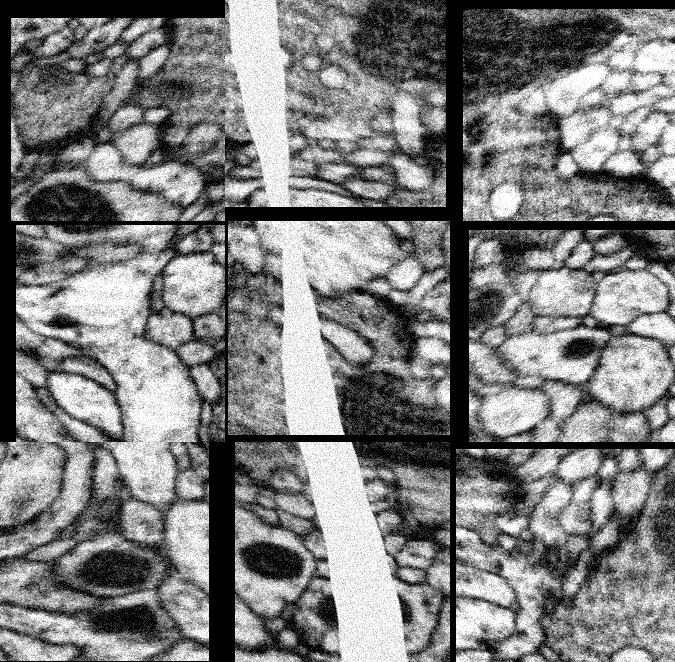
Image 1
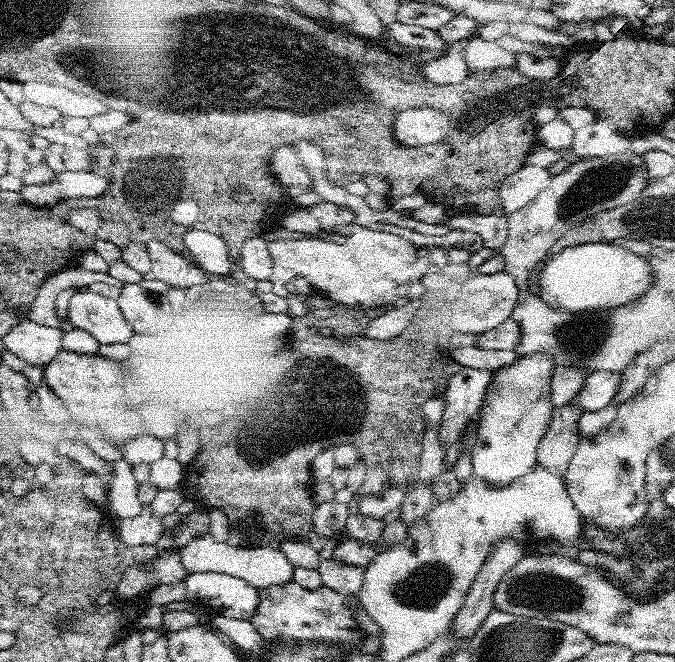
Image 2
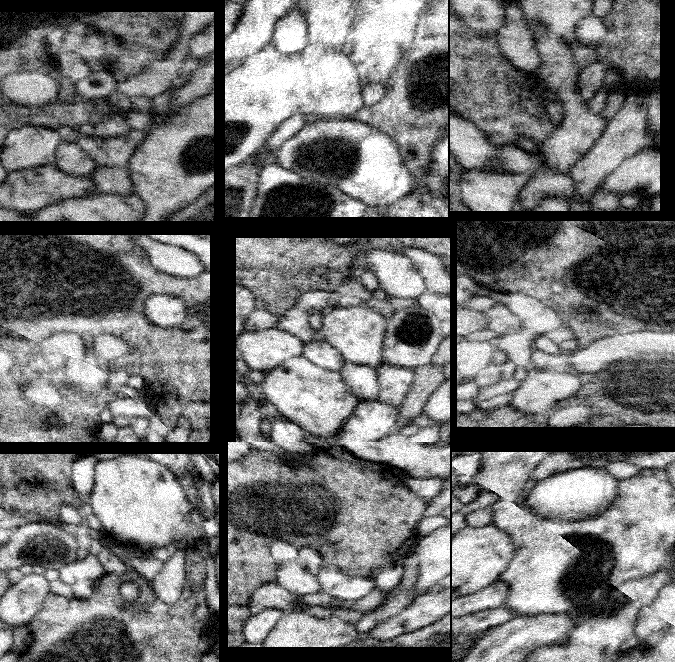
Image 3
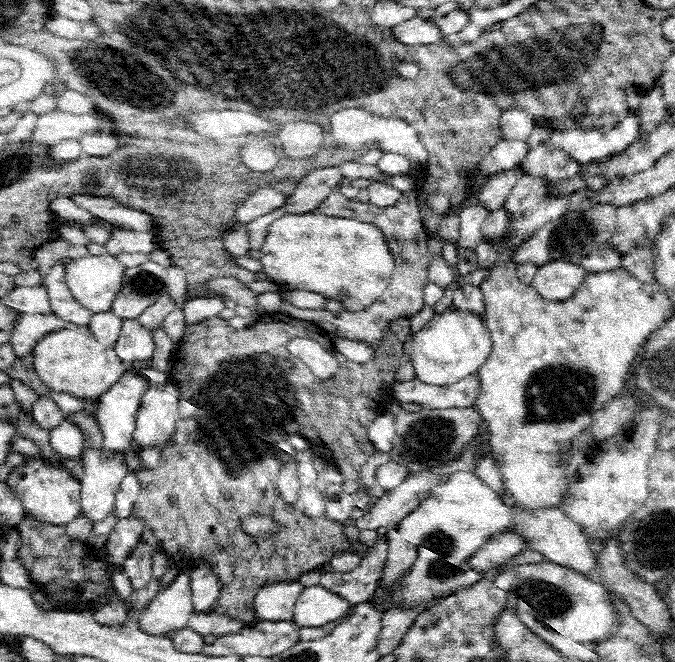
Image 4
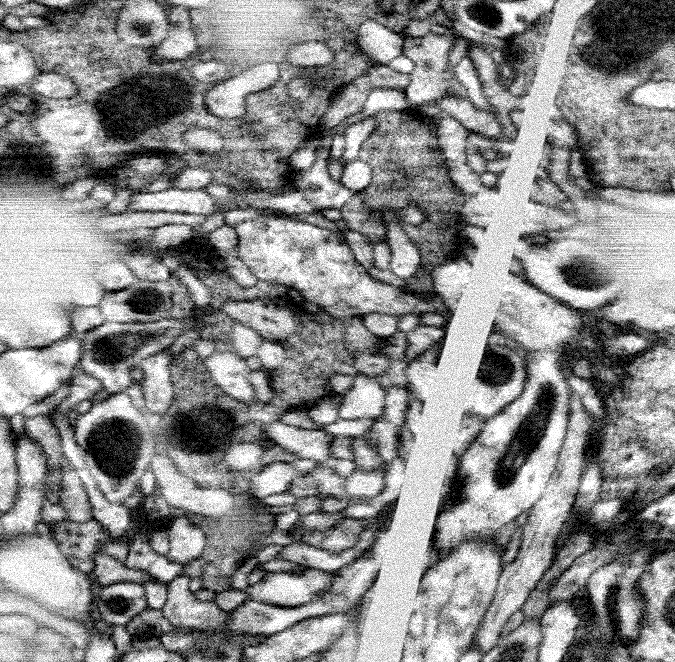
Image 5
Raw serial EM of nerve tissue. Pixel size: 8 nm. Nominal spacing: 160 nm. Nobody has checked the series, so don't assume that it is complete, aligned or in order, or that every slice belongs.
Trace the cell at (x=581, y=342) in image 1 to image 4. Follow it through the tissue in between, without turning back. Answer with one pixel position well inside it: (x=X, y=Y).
(x=118, y=411)

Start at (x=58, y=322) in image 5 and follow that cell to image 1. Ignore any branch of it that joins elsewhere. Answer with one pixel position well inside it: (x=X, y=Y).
(x=635, y=370)

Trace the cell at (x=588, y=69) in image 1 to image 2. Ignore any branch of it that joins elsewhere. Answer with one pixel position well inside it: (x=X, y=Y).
(x=77, y=107)

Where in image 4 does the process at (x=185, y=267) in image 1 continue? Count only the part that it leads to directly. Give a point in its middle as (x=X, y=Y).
(x=457, y=345)

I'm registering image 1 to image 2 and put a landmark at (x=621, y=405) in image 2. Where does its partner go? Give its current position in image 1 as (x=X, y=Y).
(x=57, y=415)

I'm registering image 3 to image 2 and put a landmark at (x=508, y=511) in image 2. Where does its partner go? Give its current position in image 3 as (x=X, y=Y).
(x=288, y=79)

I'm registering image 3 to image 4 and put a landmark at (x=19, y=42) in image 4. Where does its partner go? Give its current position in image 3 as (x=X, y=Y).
(x=503, y=290)

